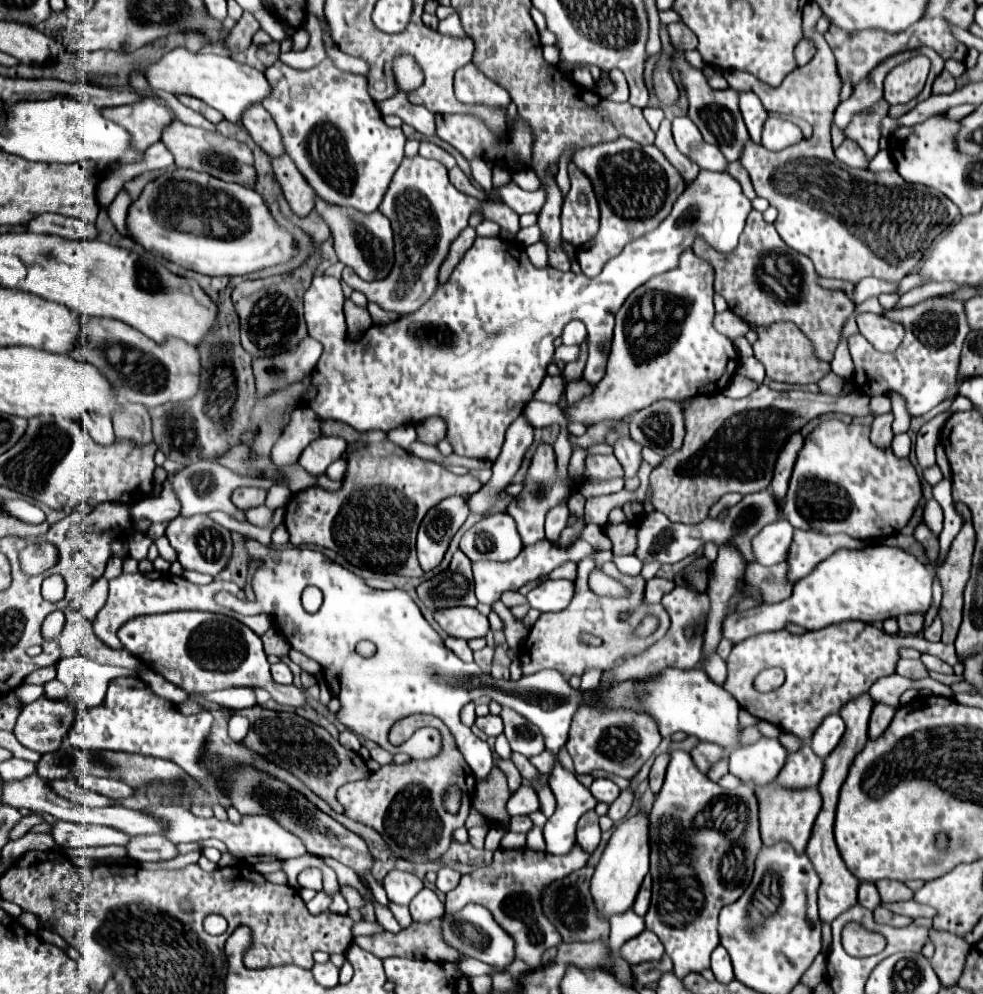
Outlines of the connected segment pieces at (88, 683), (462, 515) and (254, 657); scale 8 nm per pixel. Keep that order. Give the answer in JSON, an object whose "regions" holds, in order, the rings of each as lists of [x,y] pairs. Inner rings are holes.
{"regions":[[[[87,657],[61,659],[55,663],[55,671],[57,671],[55,677],[69,689],[69,693],[85,701],[89,707],[101,705],[109,679],[137,675],[123,667],[99,665]]],[[[447,497],[429,509],[417,535],[417,555],[423,571],[431,571],[443,561],[453,535],[465,523],[467,515],[469,507],[463,497]]],[[[177,611],[177,613],[137,617],[127,621],[119,629],[117,637],[121,639],[123,647],[129,649],[145,667],[149,665],[149,669],[153,669],[159,675],[165,675],[167,681],[181,685],[181,689],[185,689],[187,693],[209,693],[227,687],[261,687],[269,691],[271,699],[275,699],[281,705],[291,705],[291,707],[303,705],[303,693],[295,685],[277,685],[271,679],[269,661],[263,651],[261,637],[255,635],[249,627],[225,615],[205,613],[205,611]]]]}

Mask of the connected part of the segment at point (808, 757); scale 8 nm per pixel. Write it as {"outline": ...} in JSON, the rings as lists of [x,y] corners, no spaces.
{"outline":[[[805,745],[803,749],[787,757],[787,763],[777,775],[775,785],[781,785],[785,789],[809,789],[817,787],[821,775],[823,775],[823,759],[817,757],[809,745]]]}

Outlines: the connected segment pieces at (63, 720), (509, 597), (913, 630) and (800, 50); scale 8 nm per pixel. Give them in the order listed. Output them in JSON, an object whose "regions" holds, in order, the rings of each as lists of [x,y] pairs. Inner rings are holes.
{"regions":[[[[41,697],[25,705],[15,723],[15,737],[21,745],[37,753],[53,753],[75,721],[75,709],[69,703]]],[[[507,591],[507,593],[503,593],[503,595],[501,595],[501,601],[503,601],[507,607],[525,605],[525,603],[527,603],[527,599],[525,599],[521,593],[517,593],[517,591]]],[[[905,613],[903,617],[899,617],[899,631],[917,635],[923,629],[923,623],[925,623],[925,613]]],[[[803,39],[797,49],[795,49],[795,59],[797,59],[797,65],[807,65],[815,55],[815,45],[811,39]]]]}

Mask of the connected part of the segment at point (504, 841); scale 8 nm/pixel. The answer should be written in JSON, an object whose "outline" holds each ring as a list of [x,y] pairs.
{"outline":[[[507,832],[501,839],[500,846],[507,850],[523,848],[526,846],[526,834]]]}

